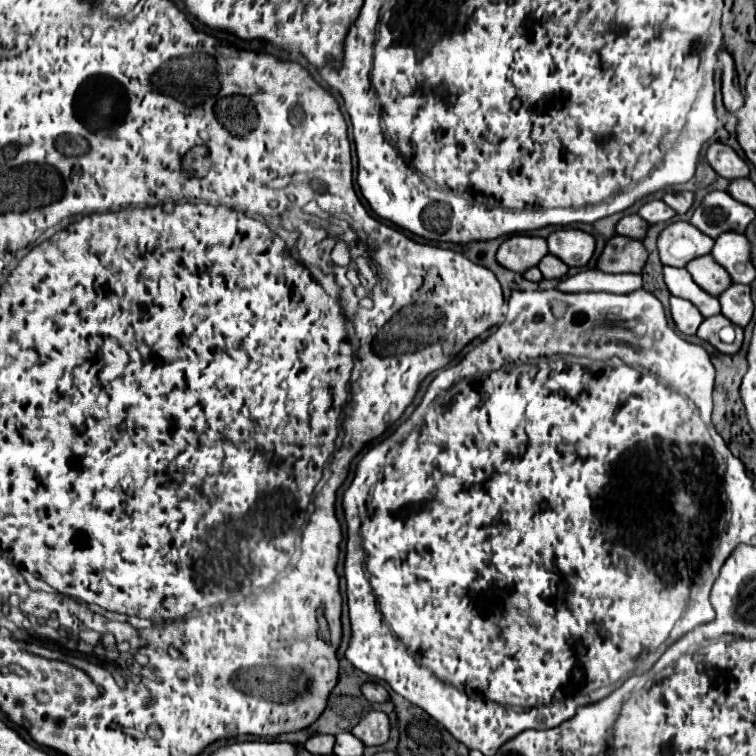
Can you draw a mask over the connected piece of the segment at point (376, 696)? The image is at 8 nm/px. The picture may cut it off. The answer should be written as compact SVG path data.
M366 682L366 684L362 684L360 690L362 690L364 698L370 700L370 702L384 702L384 700L388 700L388 692L376 682Z

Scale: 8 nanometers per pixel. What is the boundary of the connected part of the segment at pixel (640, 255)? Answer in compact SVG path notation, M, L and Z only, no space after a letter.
M612 236L606 242L596 266L602 272L612 272L612 274L642 272L646 256L648 254L640 240L634 240L628 236Z

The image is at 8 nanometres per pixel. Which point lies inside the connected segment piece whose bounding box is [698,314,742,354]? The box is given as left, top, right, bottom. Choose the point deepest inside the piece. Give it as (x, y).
(709, 329)

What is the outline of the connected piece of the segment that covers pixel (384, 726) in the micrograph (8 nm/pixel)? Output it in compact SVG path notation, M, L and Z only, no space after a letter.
M368 712L362 716L362 720L352 728L352 734L362 740L366 746L380 746L388 740L390 734L390 722L384 712Z

